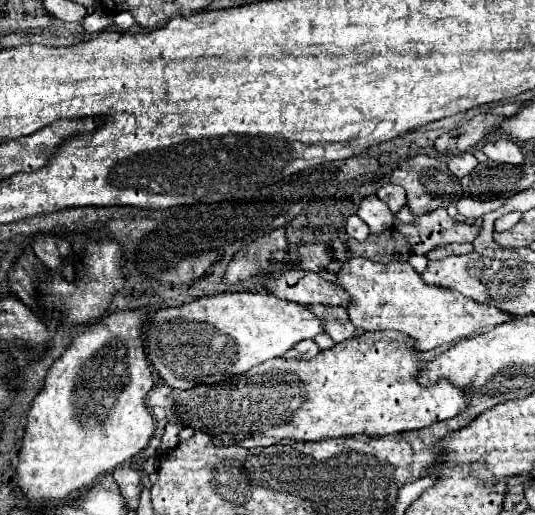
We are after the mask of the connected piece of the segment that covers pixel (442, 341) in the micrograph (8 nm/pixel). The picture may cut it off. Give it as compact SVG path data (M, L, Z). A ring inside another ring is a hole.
M352 258L338 274L338 284L352 296L348 304L350 322L356 328L376 332L376 330L398 330L416 340L416 348L434 350L448 348L458 340L472 338L476 334L488 332L498 324L512 320L500 308L480 304L472 298L462 296L456 290L424 284L422 276L408 262L376 264L372 260Z

